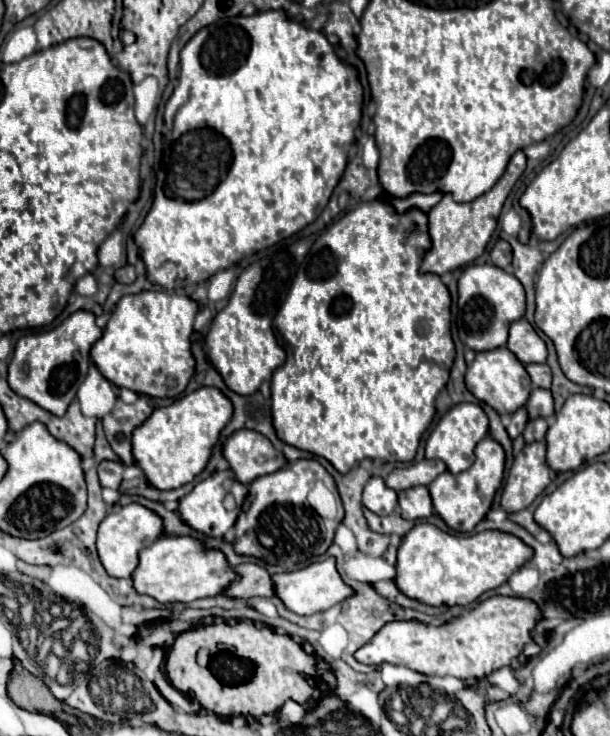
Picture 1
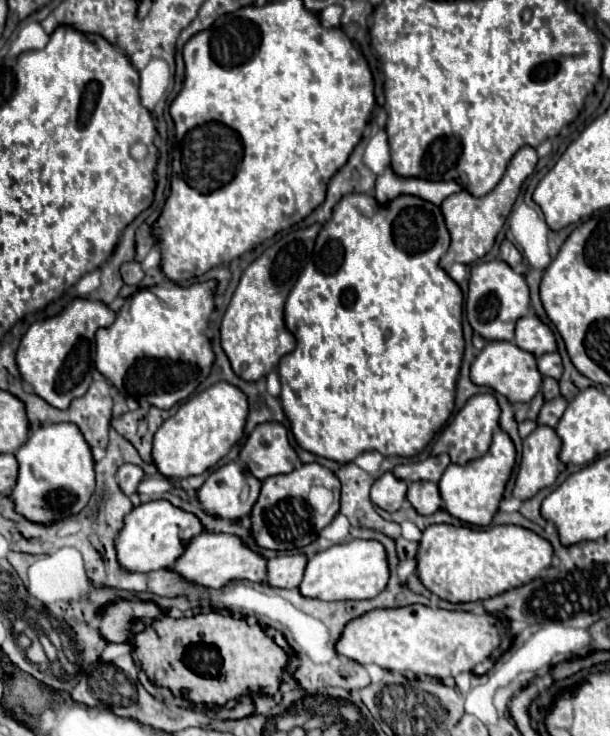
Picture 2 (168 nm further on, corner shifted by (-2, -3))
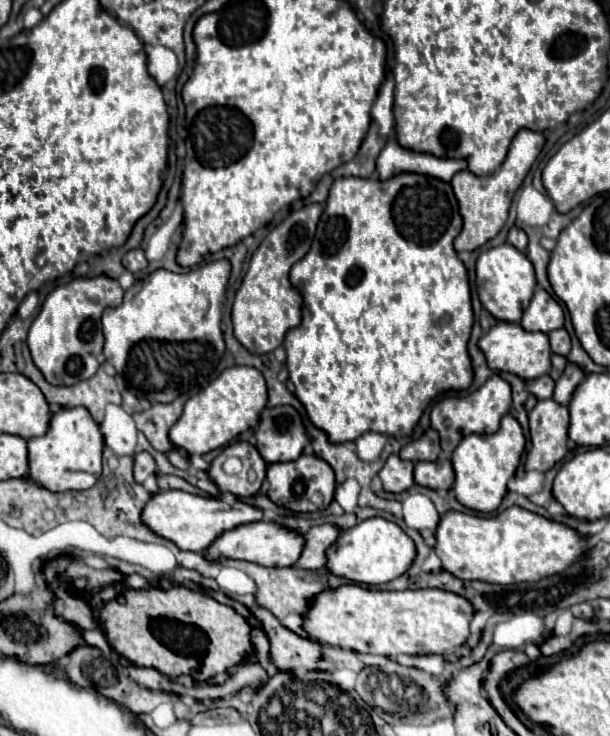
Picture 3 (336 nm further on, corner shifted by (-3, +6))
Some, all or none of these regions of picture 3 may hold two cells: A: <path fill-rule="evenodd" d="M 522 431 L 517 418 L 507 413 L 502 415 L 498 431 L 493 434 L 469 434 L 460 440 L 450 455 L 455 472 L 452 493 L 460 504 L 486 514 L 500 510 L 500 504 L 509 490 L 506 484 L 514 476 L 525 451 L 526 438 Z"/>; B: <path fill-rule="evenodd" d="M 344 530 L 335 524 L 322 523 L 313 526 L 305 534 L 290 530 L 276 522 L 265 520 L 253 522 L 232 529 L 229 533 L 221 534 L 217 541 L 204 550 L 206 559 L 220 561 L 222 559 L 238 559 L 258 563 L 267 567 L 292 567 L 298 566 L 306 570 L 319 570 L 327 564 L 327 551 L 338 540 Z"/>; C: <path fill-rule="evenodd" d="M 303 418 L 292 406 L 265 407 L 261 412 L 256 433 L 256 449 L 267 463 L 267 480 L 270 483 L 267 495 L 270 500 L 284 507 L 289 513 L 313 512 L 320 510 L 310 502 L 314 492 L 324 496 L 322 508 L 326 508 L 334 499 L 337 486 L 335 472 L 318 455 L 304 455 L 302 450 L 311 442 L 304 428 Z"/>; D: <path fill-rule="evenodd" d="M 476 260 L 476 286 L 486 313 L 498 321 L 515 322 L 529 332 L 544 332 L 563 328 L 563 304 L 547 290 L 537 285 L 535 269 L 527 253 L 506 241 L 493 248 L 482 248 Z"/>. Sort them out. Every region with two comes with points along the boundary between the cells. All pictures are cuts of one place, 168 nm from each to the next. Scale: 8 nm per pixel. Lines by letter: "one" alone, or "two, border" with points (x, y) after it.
A: one
B: two, border (305, 534), (305, 546), (296, 564)
C: two, border (300, 456), (292, 461), (271, 462), (267, 465)
D: two, border (537, 285), (529, 303), (523, 310), (519, 323)

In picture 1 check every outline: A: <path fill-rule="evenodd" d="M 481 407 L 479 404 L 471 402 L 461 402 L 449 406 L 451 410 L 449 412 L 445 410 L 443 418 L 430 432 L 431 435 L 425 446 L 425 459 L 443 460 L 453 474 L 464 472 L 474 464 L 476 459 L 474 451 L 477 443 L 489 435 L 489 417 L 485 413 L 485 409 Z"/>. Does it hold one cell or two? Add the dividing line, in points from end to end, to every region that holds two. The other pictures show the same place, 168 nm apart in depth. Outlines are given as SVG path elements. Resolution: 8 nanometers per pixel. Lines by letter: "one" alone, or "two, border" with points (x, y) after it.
A: one

